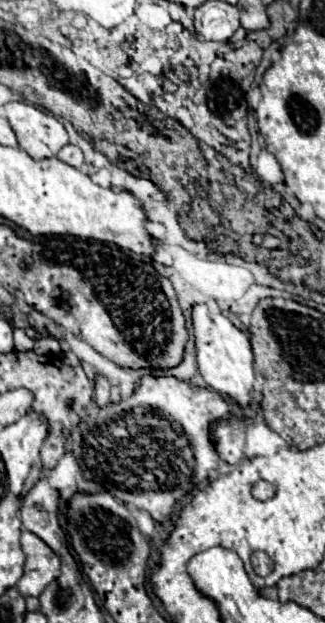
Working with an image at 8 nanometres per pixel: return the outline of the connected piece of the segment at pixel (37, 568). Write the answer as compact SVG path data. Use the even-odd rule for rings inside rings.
M31 531L21 533L21 549L25 553L23 577L17 581L17 589L23 597L37 597L59 575L59 557Z

